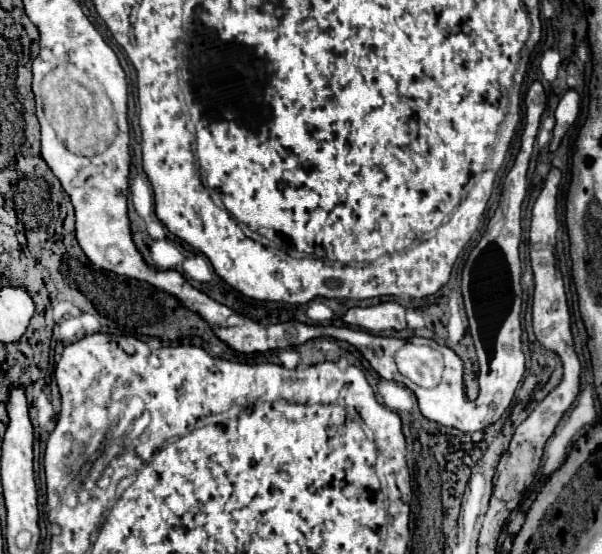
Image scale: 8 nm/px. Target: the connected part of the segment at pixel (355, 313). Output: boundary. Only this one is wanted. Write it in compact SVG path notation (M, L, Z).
M386 301L374 307L352 307L342 315L342 321L348 325L356 325L368 329L372 333L384 329L406 329L406 309L400 303Z

